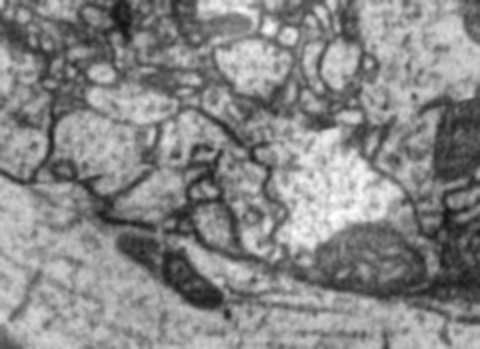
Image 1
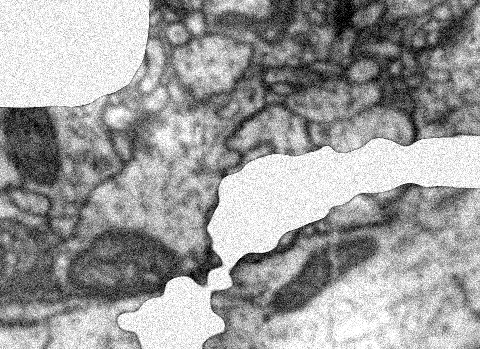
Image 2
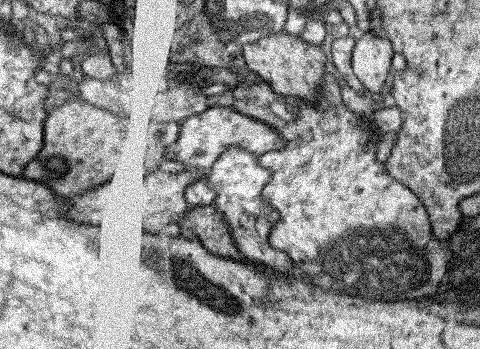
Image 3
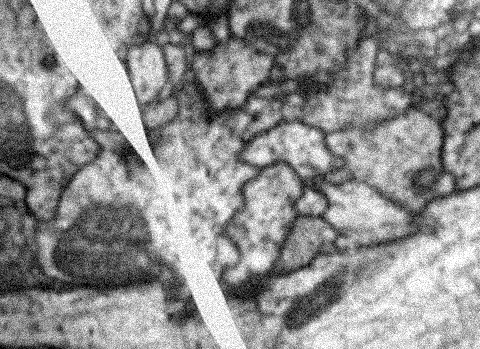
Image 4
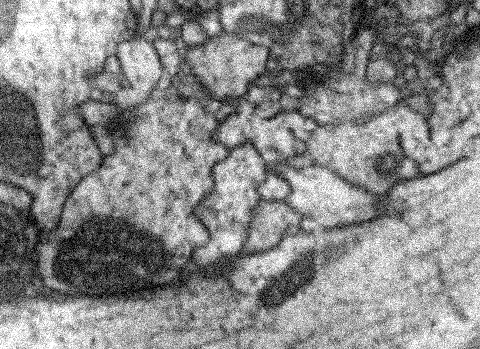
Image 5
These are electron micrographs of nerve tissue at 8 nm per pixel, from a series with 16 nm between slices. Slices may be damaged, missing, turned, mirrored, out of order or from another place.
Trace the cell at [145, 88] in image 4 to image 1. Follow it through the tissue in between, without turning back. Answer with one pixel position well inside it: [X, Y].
[342, 60]

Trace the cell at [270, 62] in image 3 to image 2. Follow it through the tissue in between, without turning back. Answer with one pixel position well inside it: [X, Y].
[209, 65]

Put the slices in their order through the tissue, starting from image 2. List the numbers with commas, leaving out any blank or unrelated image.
2, 1, 3, 5, 4

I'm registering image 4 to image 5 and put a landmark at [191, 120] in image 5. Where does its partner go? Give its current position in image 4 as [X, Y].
[215, 142]

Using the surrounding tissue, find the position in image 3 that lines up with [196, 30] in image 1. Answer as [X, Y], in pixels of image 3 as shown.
[225, 29]

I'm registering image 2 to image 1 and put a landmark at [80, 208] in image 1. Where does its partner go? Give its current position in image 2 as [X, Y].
[413, 211]

